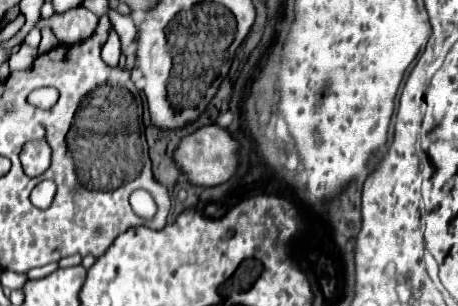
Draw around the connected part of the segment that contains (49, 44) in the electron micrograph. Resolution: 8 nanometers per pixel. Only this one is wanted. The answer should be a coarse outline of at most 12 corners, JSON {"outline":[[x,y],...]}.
{"outline":[[49,28],[41,30],[43,40],[39,54],[49,52],[59,44]]}

